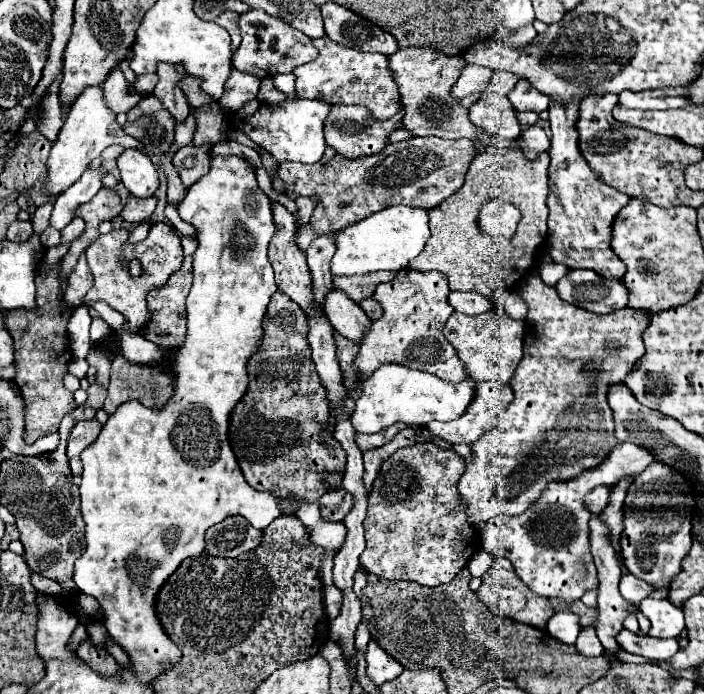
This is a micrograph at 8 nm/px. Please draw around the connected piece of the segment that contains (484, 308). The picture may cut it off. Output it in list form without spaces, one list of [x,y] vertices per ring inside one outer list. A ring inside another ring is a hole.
[[[450,292],[448,300],[456,312],[468,314],[468,316],[488,312],[494,306],[486,296],[476,294],[476,292]]]

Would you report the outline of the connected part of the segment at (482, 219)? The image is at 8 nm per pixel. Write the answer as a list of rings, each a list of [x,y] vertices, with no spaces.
[[[502,200],[486,202],[478,216],[480,228],[496,238],[510,238],[516,230],[518,220],[520,220],[518,208],[514,208],[508,202],[502,202]]]

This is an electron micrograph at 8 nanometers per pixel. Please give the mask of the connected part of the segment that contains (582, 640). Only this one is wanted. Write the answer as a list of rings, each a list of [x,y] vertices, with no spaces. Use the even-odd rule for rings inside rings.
[[[584,626],[578,634],[578,640],[576,640],[576,650],[584,656],[600,656],[604,652],[600,640],[596,638],[596,632],[590,628],[590,626]]]

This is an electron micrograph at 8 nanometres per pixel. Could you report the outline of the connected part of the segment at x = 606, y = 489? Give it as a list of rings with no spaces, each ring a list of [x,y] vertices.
[[[598,486],[592,490],[592,494],[588,494],[588,506],[594,514],[600,514],[606,506],[608,506],[608,498],[610,498],[612,486]]]

